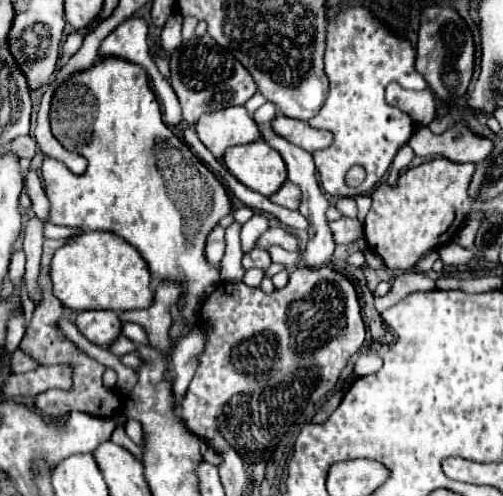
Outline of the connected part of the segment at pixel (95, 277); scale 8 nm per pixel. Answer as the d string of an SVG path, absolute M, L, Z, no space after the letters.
M83 231L81 235L67 241L65 247L57 249L53 263L51 263L51 281L53 281L53 295L69 309L75 311L89 311L89 309L109 309L109 311L133 311L133 309L147 309L153 305L153 287L151 287L151 273L141 257L141 253L129 245L125 239L109 233L109 231Z

